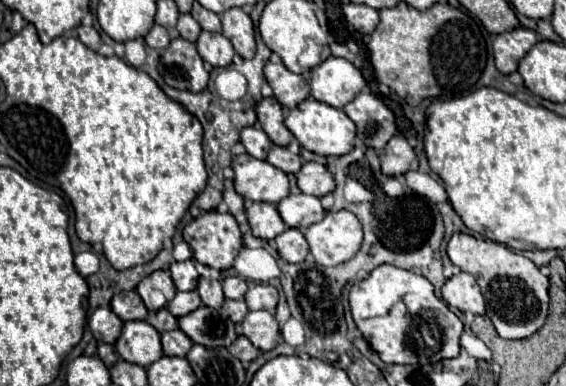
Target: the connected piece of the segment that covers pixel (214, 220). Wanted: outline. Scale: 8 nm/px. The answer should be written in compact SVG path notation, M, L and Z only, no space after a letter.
M216 210L204 212L186 224L182 236L190 244L194 260L216 270L230 268L242 248L240 228L234 216Z

